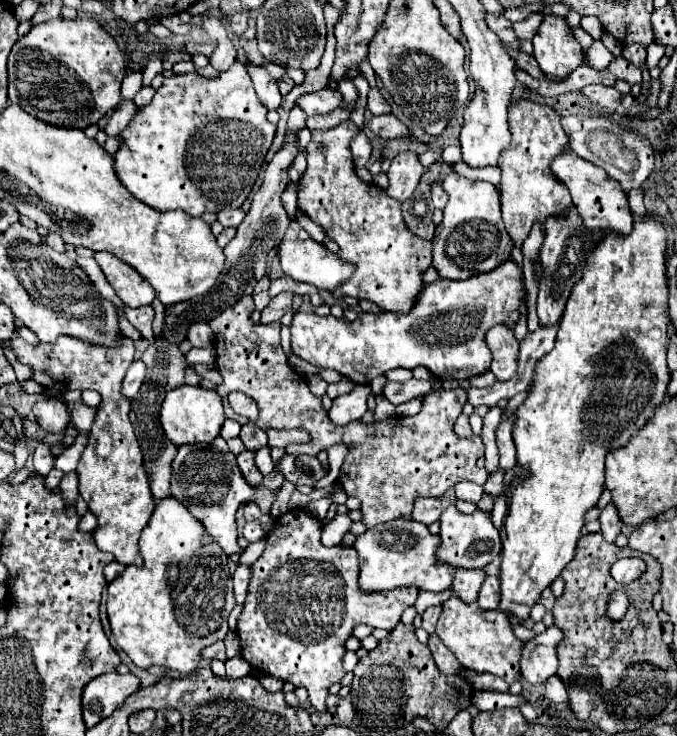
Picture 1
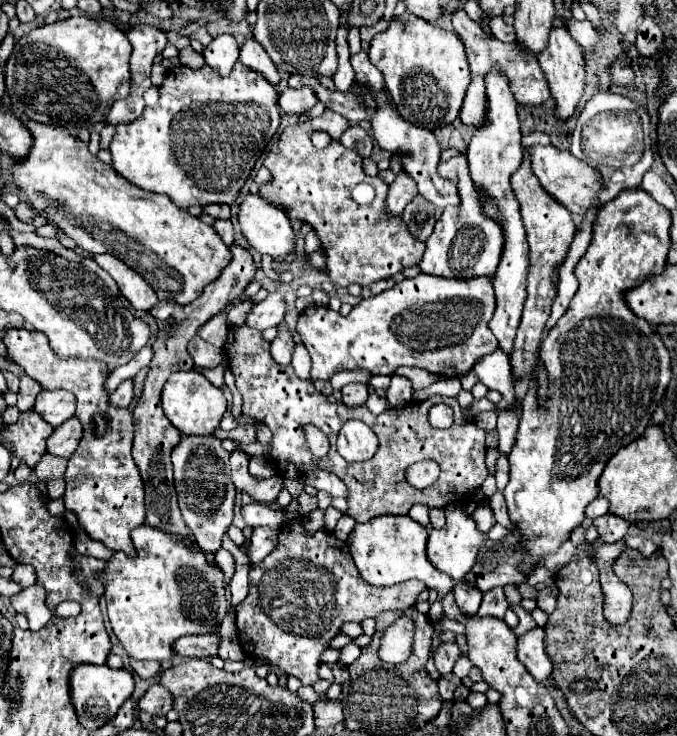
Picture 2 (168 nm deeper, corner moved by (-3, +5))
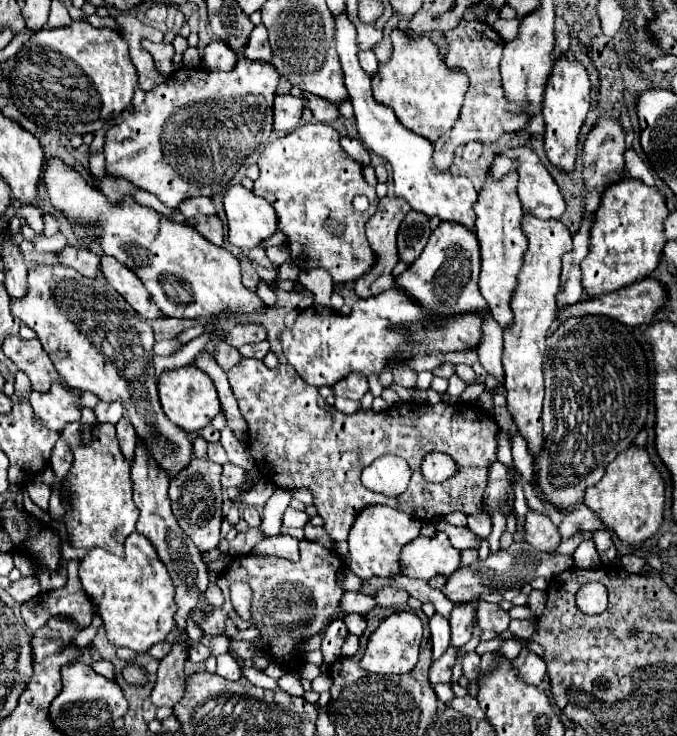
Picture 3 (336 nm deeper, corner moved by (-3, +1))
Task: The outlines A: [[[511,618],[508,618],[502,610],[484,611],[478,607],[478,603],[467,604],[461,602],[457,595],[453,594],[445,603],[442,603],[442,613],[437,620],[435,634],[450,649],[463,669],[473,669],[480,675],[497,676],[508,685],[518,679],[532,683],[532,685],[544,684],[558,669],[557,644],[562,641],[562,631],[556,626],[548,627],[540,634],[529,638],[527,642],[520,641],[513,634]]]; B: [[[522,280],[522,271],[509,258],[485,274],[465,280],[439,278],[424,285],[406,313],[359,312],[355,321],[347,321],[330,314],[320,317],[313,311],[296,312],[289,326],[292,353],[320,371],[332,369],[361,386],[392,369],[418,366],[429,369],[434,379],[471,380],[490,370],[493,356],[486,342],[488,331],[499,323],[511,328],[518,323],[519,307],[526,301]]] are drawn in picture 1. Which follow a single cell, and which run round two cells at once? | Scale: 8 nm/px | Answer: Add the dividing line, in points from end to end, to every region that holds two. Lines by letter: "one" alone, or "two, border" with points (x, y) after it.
A: two, border (524, 642), (520, 648), (519, 656), (519, 671), (522, 679)
B: one

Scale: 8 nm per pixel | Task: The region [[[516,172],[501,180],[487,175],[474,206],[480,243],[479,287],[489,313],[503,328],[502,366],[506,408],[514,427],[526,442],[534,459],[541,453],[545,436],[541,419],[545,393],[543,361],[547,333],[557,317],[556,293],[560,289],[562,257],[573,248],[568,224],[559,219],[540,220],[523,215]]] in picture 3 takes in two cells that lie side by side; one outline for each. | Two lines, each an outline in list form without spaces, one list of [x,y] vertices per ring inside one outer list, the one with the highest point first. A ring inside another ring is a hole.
[[[513,171],[501,180],[487,175],[474,206],[477,214],[475,234],[480,243],[480,294],[488,303],[489,313],[503,329],[507,329],[512,323],[512,293],[515,293],[517,276],[528,248],[526,234],[522,231],[524,215],[517,193],[518,183],[518,175]]]
[[[525,215],[522,231],[526,234],[528,248],[524,253],[523,266],[517,276],[515,293],[512,293],[512,323],[503,329],[502,366],[506,408],[514,427],[526,442],[529,455],[534,459],[541,453],[545,436],[541,419],[545,393],[543,361],[546,355],[547,333],[557,317],[556,293],[560,289],[562,257],[573,248],[573,235],[568,224],[559,219],[540,220]]]

